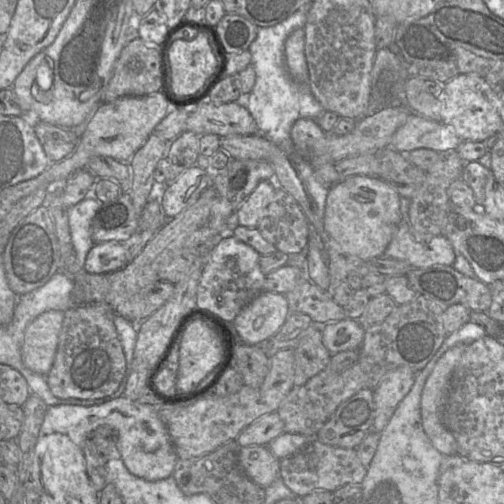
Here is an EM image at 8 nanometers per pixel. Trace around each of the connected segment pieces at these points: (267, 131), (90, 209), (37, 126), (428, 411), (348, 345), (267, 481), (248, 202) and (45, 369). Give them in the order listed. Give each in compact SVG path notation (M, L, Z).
M308 6L303 7L292 15L279 22L276 25L270 27L259 28L257 37L249 47L251 53L251 65L253 66L256 73L256 83L250 93L250 99L248 104L248 111L254 118L258 129L262 136L264 136L269 141L275 143L286 155L290 158L292 163L299 170L302 177L308 183L308 188L311 193L313 200L317 205L317 214L318 217L324 219L326 200L329 193L329 189L326 188L320 181L317 179L314 169L311 166L310 162L306 160L298 151L296 150L292 139L291 139L291 128L293 124L301 118L314 119L318 123L318 118L324 113L324 109L318 100L314 97L313 93L310 90L309 85L303 85L295 82L292 77L289 75L284 62L284 44L287 37L296 29L304 28L306 19L307 19Z
M85 197L68 209L71 240L80 267L84 267L87 254L95 244L91 237L91 222L101 205L97 198Z
M24 111L20 117L33 127L51 163L63 160L76 149L79 142L76 129L63 128L43 122L33 111Z
M459 343L449 348L436 362L421 394L421 421L433 446L443 455L457 454L453 434L442 421L442 412L452 373L469 344Z
M344 318L322 326L323 343L331 354L360 348L365 331L363 322Z
M267 445L241 447L239 463L248 477L264 489L280 477L280 459Z
M263 181L240 204L233 213L232 224L238 224L247 228L258 228L265 212L272 202L277 187L274 181Z
M50 310L28 325L22 346L23 363L28 369L48 375L55 360L64 317L65 312Z

